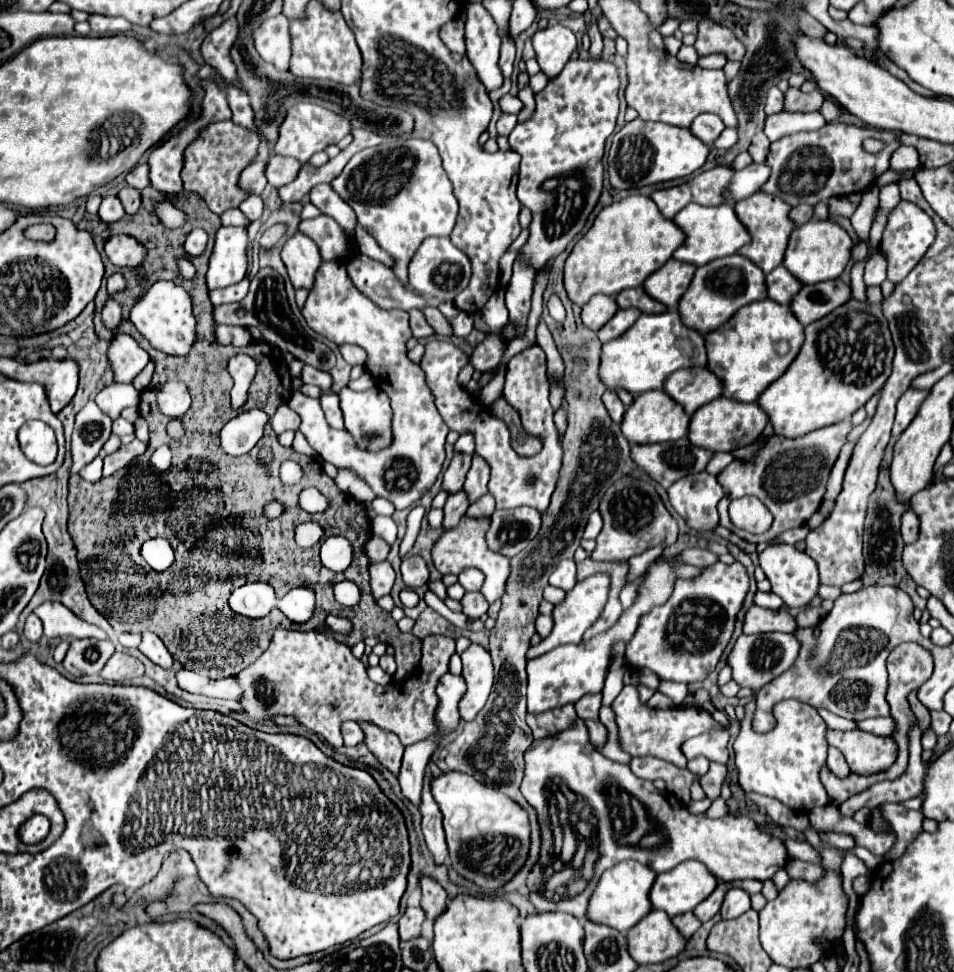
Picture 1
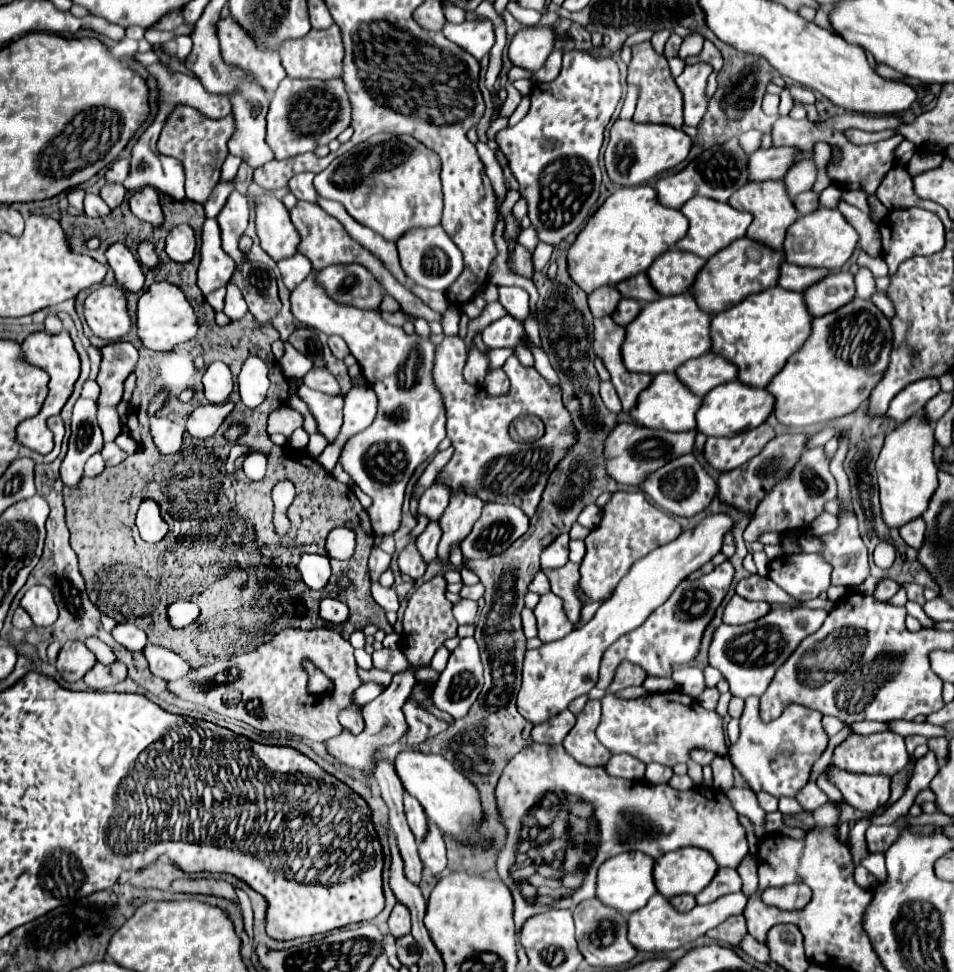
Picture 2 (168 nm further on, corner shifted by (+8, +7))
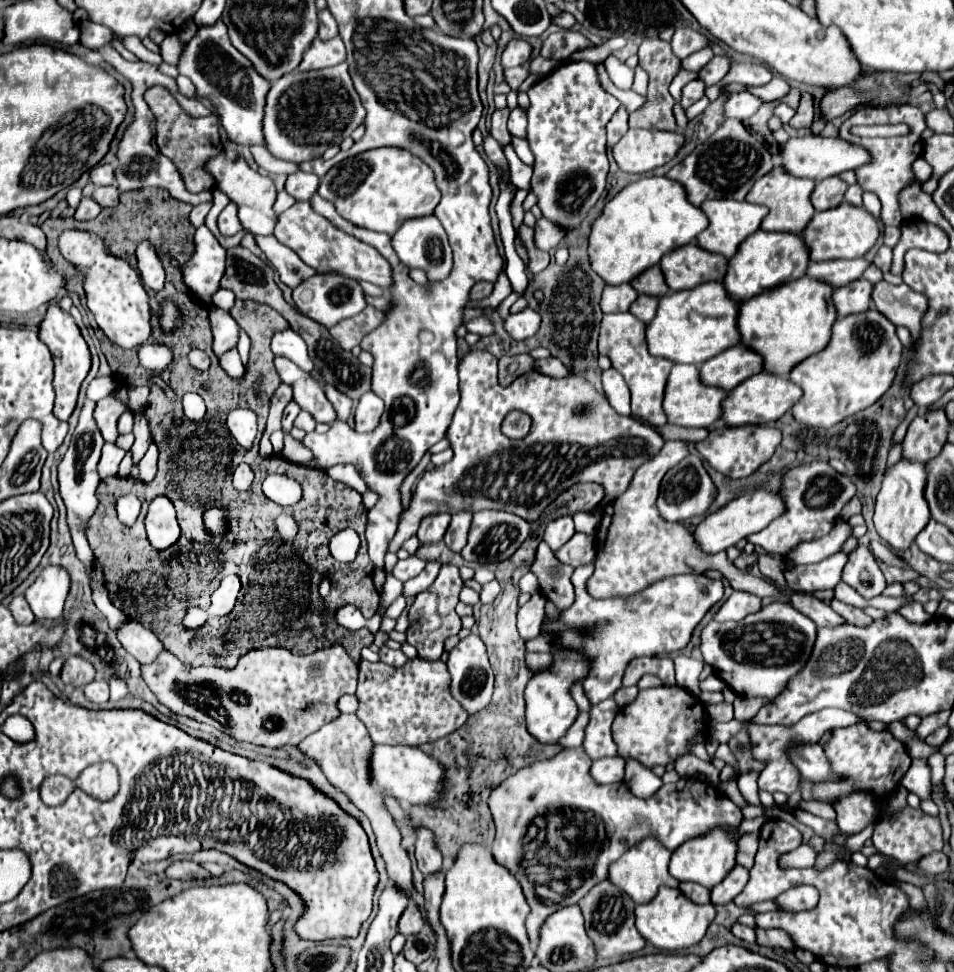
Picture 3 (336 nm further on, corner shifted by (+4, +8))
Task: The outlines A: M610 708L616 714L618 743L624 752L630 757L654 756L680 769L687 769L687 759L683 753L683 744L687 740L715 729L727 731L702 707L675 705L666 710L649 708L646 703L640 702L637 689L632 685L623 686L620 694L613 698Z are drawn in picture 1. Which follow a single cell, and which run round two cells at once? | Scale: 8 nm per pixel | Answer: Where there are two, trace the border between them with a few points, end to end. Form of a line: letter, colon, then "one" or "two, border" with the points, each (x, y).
A: one

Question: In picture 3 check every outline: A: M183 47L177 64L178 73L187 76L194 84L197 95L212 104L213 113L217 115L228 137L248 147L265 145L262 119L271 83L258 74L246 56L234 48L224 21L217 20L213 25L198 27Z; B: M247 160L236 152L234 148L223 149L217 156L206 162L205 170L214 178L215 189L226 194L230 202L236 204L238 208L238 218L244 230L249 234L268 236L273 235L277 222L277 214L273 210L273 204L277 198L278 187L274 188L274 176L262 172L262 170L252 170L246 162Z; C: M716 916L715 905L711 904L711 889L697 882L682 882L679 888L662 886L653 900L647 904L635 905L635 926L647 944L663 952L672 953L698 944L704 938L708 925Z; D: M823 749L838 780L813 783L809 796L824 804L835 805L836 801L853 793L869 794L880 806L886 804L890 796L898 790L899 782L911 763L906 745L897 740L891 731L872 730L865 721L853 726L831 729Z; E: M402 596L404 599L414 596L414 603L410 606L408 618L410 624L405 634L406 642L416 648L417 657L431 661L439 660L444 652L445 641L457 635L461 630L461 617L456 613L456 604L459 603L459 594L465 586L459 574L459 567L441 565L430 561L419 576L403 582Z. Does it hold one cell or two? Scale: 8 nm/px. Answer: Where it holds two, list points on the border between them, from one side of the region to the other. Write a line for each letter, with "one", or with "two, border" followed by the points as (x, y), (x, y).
A: one
B: one
C: two, border (678, 889), (696, 903), (710, 903)
D: one
E: two, border (441, 565), (437, 576), (430, 585), (414, 596)

